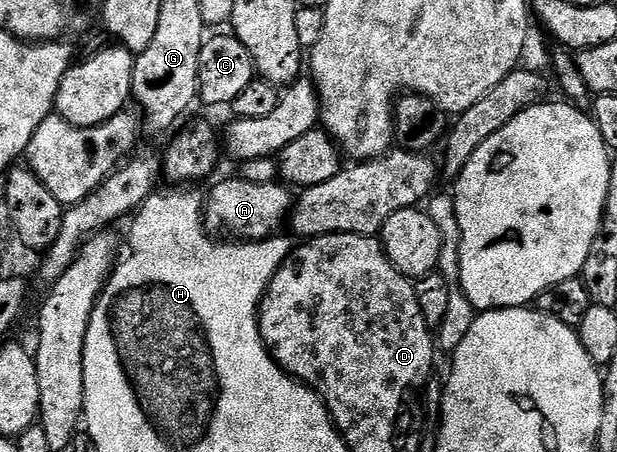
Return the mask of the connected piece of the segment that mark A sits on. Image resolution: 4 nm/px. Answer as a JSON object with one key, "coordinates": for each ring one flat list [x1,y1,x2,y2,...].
{"coordinates":[[241,177,223,179,205,199,205,211,228,231,228,236,239,241,270,239,276,234,279,226,293,210,293,195,282,182,276,181,265,185,253,185,253,181,245,181]]}

